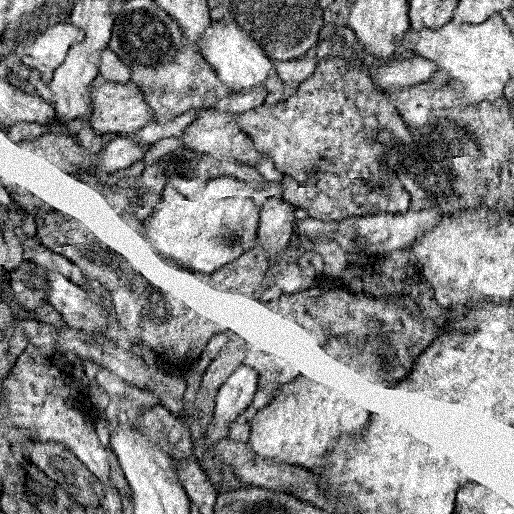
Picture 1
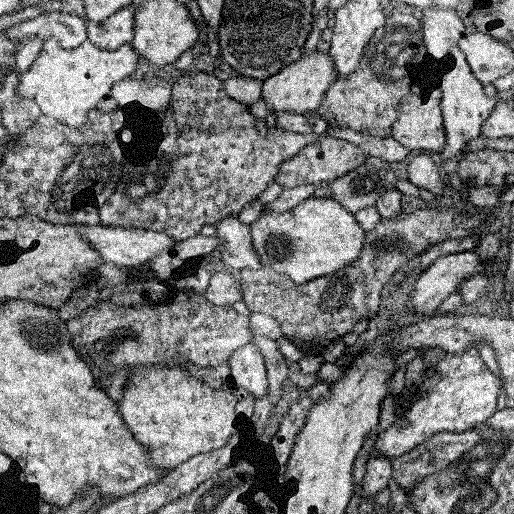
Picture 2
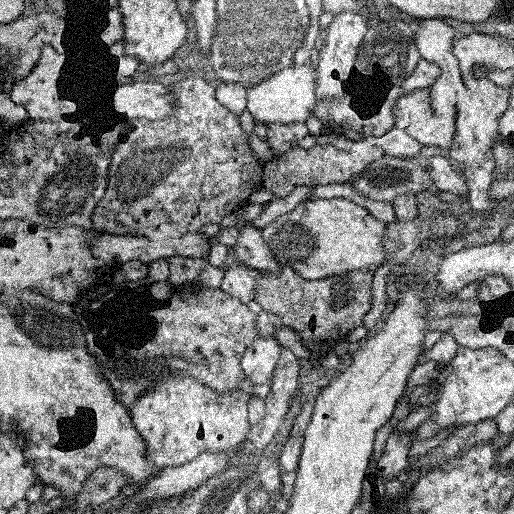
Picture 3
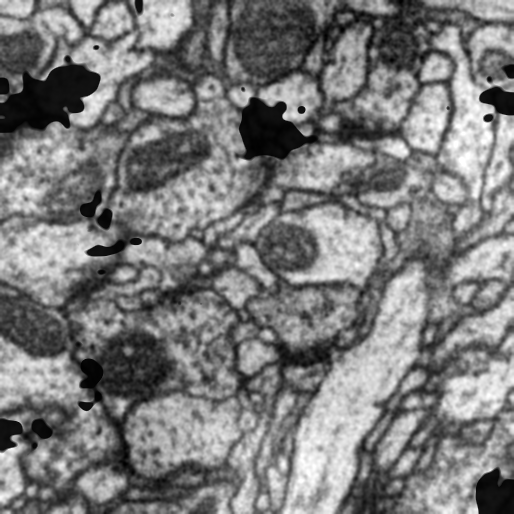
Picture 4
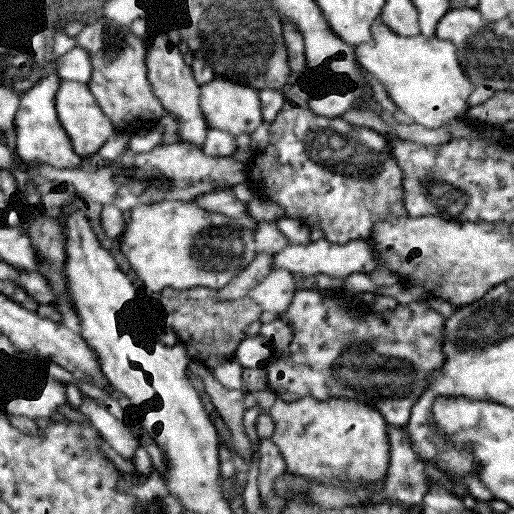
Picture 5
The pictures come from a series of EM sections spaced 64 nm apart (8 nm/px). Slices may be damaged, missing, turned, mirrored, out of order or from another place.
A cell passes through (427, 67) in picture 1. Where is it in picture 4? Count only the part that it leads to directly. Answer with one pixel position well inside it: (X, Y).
(164, 95)

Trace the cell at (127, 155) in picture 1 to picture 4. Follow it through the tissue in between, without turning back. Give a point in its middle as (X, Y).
(448, 190)

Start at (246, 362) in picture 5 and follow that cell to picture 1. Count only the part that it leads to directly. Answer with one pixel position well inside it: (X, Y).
(233, 396)

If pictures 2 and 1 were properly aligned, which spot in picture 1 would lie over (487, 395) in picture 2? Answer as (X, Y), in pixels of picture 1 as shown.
(8, 401)

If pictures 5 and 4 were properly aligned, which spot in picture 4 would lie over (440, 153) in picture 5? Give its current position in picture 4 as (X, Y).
(73, 153)

